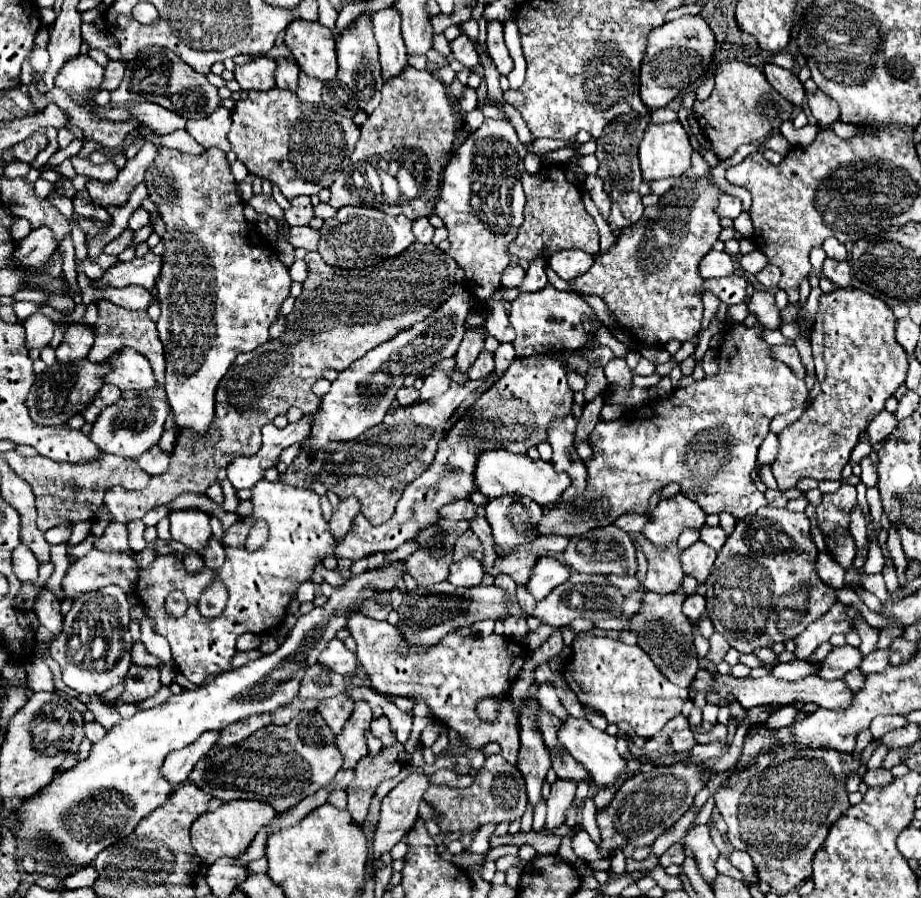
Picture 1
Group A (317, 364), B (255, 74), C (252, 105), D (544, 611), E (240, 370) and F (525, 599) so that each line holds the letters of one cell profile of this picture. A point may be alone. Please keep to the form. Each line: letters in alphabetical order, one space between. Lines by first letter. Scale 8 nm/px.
A E
B
C
D
F

